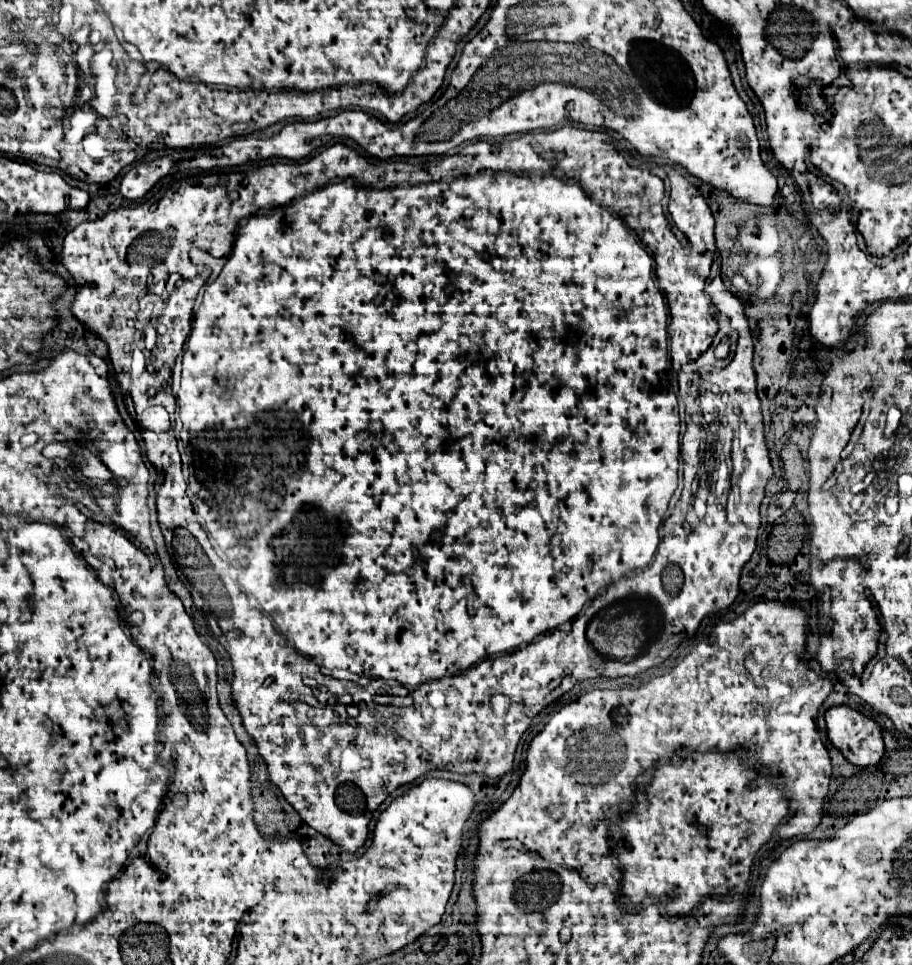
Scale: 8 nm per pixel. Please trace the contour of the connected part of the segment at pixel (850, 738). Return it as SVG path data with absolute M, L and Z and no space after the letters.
M834 706L826 712L828 740L844 754L848 762L868 768L880 762L884 754L880 726L850 706Z

